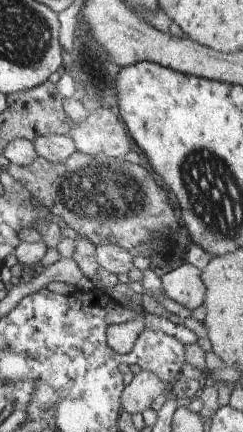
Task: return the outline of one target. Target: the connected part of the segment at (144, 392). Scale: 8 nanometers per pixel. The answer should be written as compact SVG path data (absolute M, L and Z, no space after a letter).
M141 371L134 375L128 386L123 386L121 409L134 415L151 407L151 403L162 393L168 393L163 381L152 372Z

